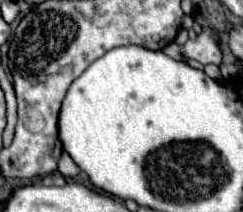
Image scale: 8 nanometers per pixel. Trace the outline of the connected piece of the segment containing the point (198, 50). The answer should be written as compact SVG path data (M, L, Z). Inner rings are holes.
M202 30L202 34L198 34L196 40L188 40L182 46L176 46L174 42L170 42L164 50L166 56L186 62L190 60L198 60L200 64L220 64L222 62L222 52L218 46L218 36L214 36L210 30Z

